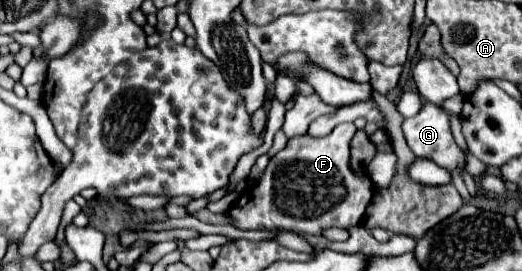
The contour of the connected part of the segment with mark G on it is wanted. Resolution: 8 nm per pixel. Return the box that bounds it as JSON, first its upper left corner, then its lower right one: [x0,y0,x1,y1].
[402,103,466,175]

